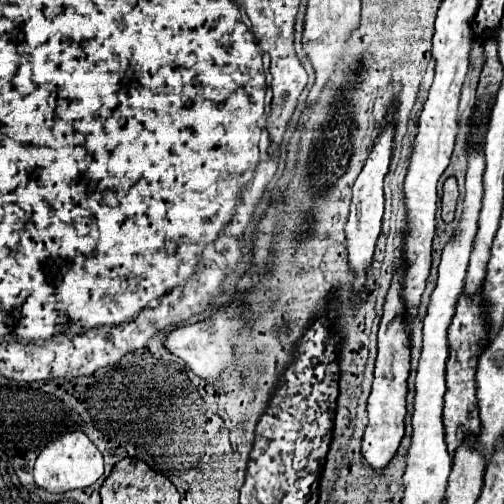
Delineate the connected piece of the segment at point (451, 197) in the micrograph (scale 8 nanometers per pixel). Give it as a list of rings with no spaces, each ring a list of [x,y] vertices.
[[[448,178],[444,182],[444,194],[442,194],[442,220],[446,224],[450,224],[454,220],[456,200],[458,200],[458,184],[456,184],[456,178]]]

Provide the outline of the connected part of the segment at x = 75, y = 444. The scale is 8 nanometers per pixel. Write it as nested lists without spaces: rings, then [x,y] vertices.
[[[82,430],[64,434],[62,438],[50,442],[38,456],[34,466],[34,480],[40,488],[48,492],[66,492],[76,488],[92,486],[104,474],[104,462],[100,450],[90,442]]]

